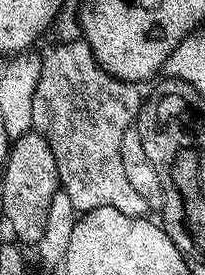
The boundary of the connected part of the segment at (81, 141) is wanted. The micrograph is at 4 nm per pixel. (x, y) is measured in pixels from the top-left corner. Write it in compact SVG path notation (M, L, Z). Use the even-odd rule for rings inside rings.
M75 37L71 43L62 43L50 52L45 52L40 81L36 81L36 97L32 97L33 130L44 136L48 145L52 145L60 189L68 193L72 205L80 213L107 207L120 209L120 213L128 213L128 217L137 219L147 214L144 197L140 197L140 193L136 193L136 188L128 182L124 165L120 162L120 141L124 141L124 133L135 126L144 102L142 90L139 84L118 79L104 70L86 40L81 37Z

